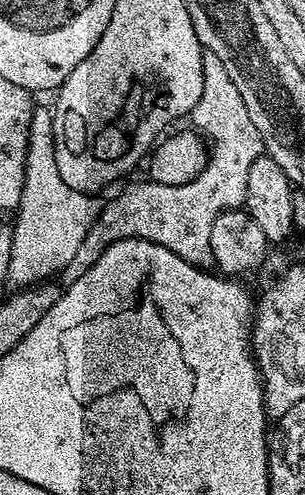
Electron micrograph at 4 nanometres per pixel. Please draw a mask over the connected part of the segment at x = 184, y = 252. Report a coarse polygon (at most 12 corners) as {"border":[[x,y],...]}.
{"border":[[216,52],[188,118],[212,143],[188,184],[143,180],[99,209],[60,271],[143,238],[215,265],[212,224],[245,203],[264,147]]}

